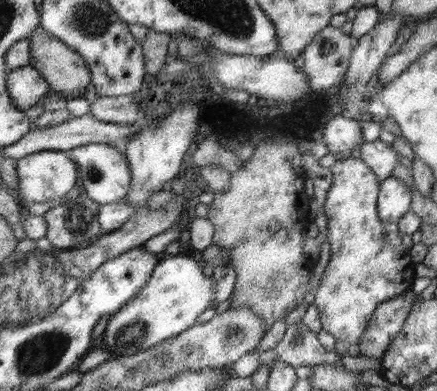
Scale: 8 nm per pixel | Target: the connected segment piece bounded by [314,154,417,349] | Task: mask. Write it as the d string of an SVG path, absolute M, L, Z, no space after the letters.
M349 154L338 156L329 169L332 185L325 195L323 210L328 217L331 258L320 278L314 304L318 307L323 330L334 335L336 341L350 343L354 349L365 335L377 307L411 290L417 264L408 258L400 225L381 219L377 205L381 183L373 169Z

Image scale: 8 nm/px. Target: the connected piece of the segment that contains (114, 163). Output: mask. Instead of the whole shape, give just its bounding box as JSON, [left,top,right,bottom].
[69,144,132,205]

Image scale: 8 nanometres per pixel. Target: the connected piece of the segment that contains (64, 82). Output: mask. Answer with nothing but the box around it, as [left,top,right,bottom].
[28,26,93,101]

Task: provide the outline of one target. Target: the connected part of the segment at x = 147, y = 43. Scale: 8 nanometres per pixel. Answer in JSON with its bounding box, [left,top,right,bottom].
[142,29,173,83]

